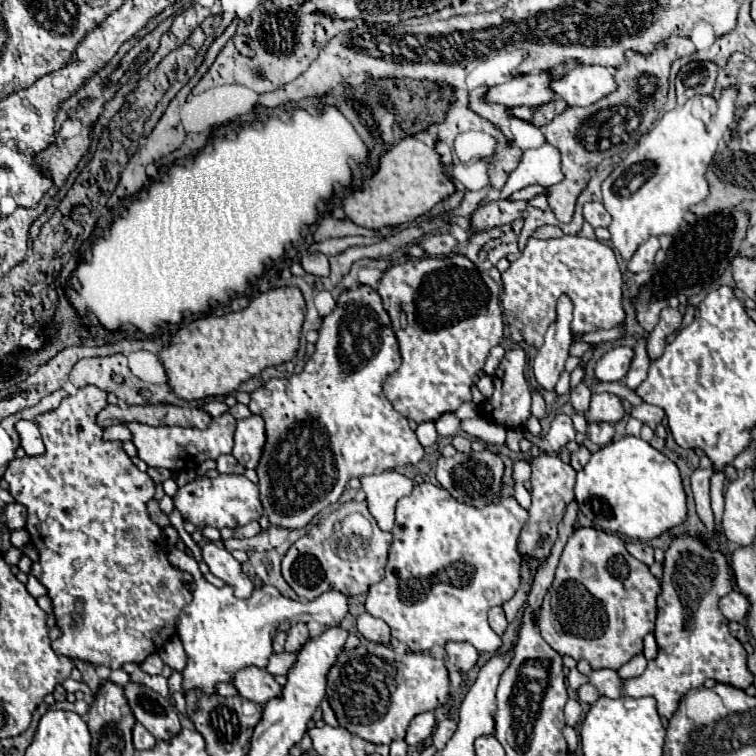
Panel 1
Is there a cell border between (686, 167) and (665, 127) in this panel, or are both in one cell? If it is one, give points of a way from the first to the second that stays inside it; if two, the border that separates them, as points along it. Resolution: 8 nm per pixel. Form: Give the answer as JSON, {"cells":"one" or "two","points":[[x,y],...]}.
{"cells":"one","points":[[679,147]]}

